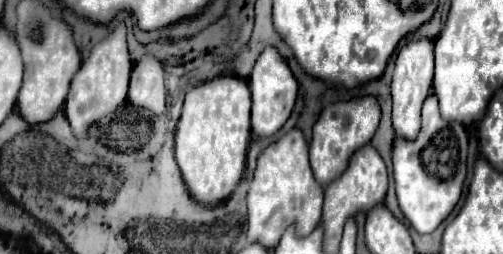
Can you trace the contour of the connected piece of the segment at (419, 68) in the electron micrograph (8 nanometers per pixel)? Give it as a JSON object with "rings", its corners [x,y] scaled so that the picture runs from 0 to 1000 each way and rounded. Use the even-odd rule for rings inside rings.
{"rings":[[[829,157],[809,165],[785,236],[781,323],[777,323],[777,378],[781,378],[781,504],[793,543],[825,551],[837,512],[837,417],[853,370],[861,370],[861,165],[857,157]]]}

